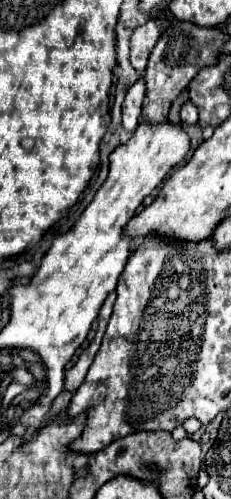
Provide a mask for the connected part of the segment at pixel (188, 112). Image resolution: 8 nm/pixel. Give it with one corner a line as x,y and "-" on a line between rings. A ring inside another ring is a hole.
186,102
186,104
182,106
182,110
180,110
180,118
182,118
182,124
196,126
196,124
198,124
198,110
196,110
190,102

